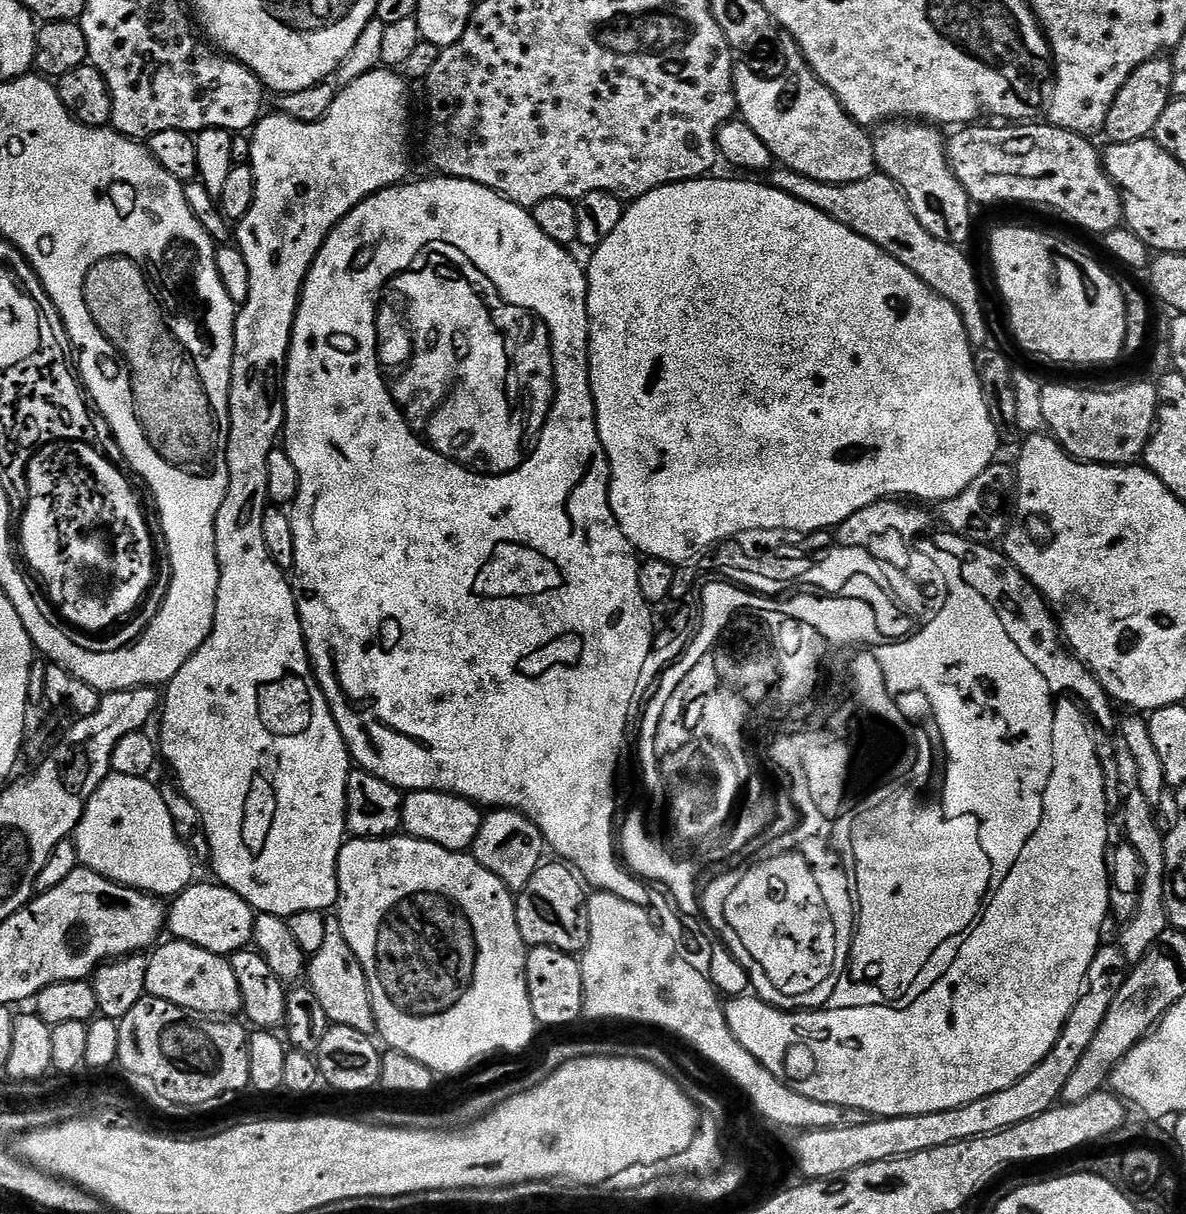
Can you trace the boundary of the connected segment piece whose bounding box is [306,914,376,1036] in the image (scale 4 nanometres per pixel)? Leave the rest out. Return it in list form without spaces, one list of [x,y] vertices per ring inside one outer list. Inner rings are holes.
[[[332,914],[326,919],[326,938],[322,950],[310,957],[306,969],[306,987],[318,998],[326,1018],[333,1024],[350,1026],[362,1034],[372,1036],[376,1032],[376,1019],[372,1009],[372,999],[368,989],[368,979],[350,946],[346,934],[342,934],[339,915]]]

